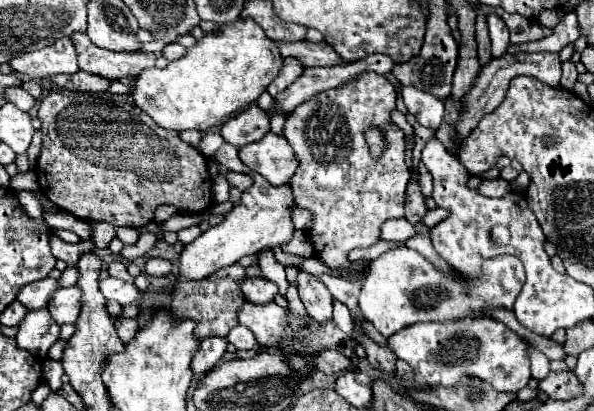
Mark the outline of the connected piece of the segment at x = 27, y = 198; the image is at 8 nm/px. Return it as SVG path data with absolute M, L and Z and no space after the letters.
M18 192L16 198L18 198L20 204L24 204L26 214L30 214L34 220L46 222L46 220L44 220L44 208L42 208L42 204L36 200L36 196L34 196L32 192Z

